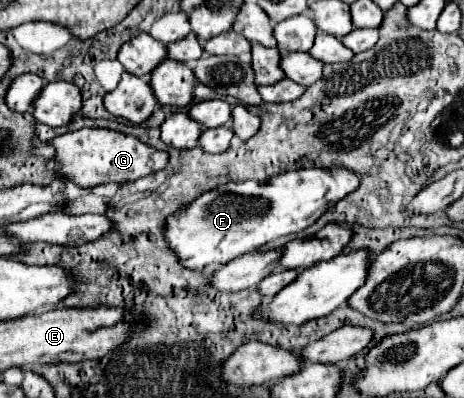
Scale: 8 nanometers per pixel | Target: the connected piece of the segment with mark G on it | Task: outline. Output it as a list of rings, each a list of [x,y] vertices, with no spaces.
[[[78,129],[72,133],[64,133],[50,141],[54,147],[52,161],[60,167],[56,175],[72,181],[78,187],[94,187],[100,183],[128,183],[140,177],[146,177],[154,171],[160,171],[168,163],[168,155],[158,151],[146,143],[140,143],[132,135],[124,135],[110,129]]]

